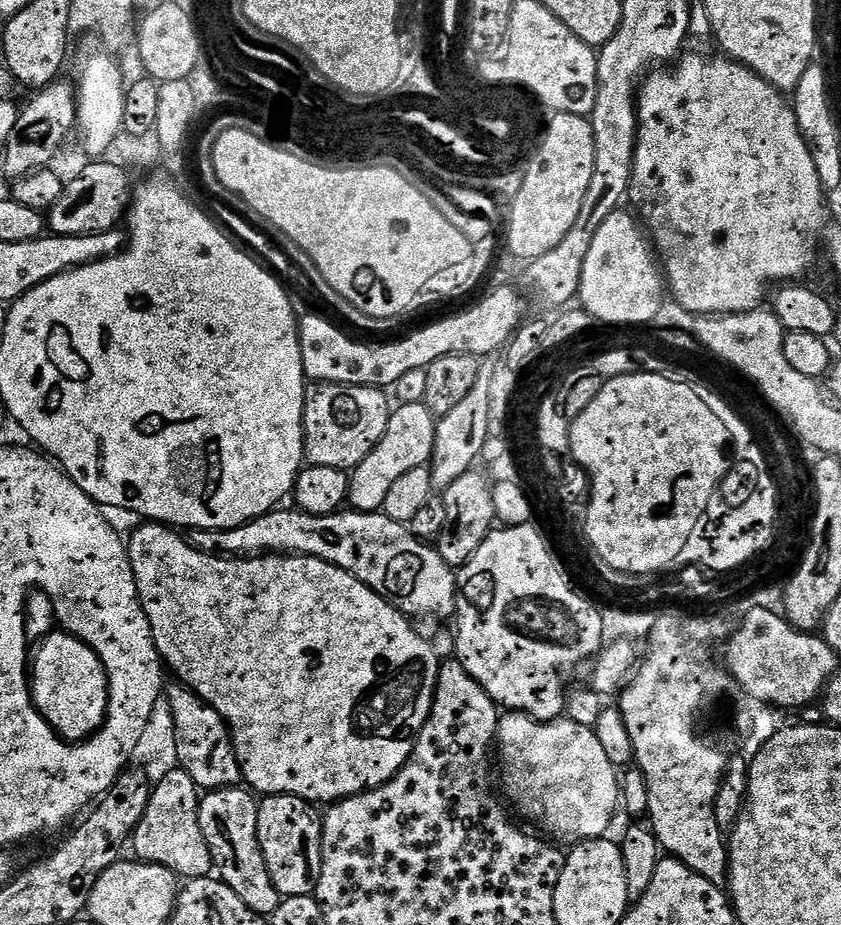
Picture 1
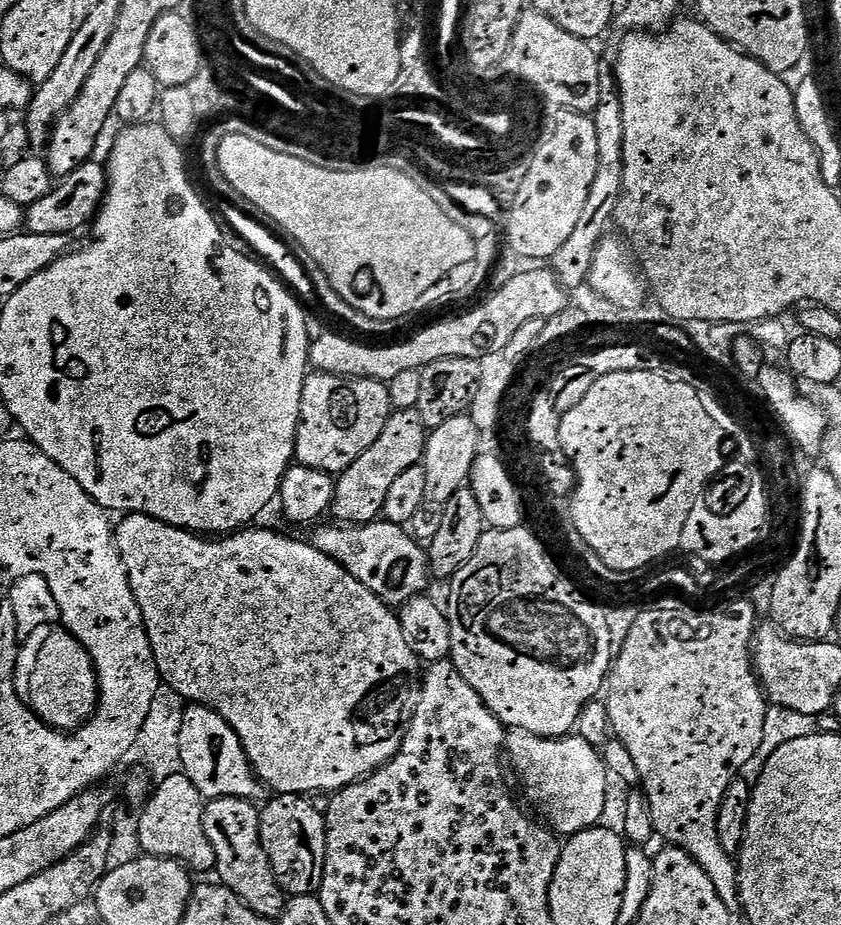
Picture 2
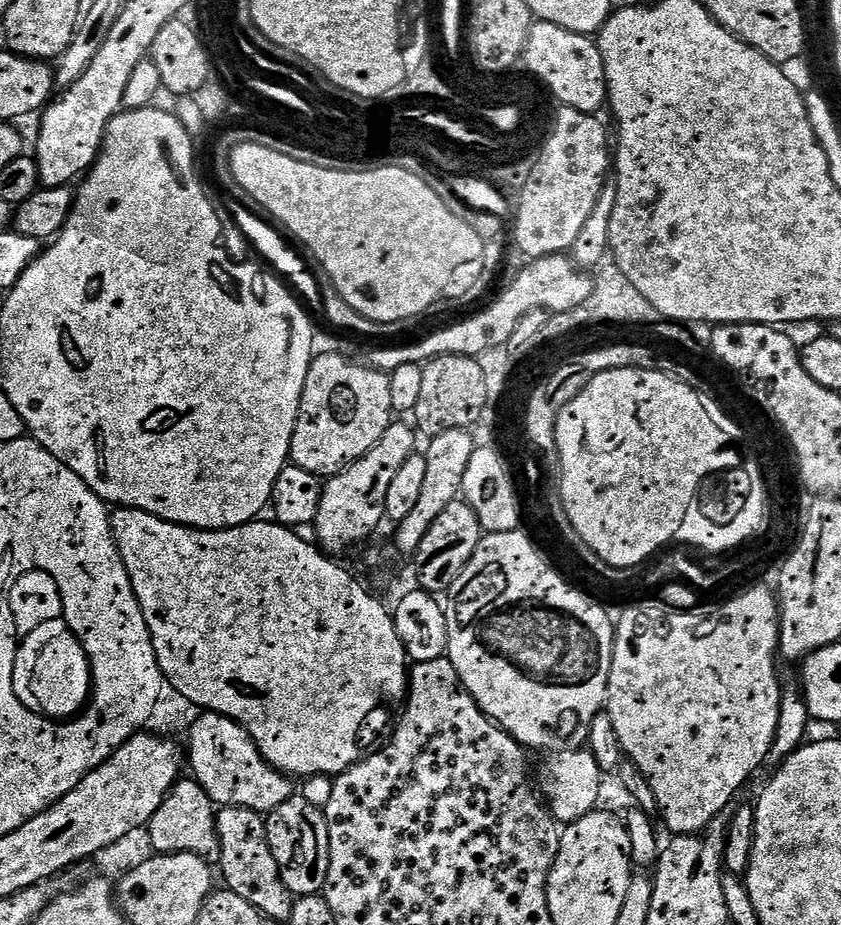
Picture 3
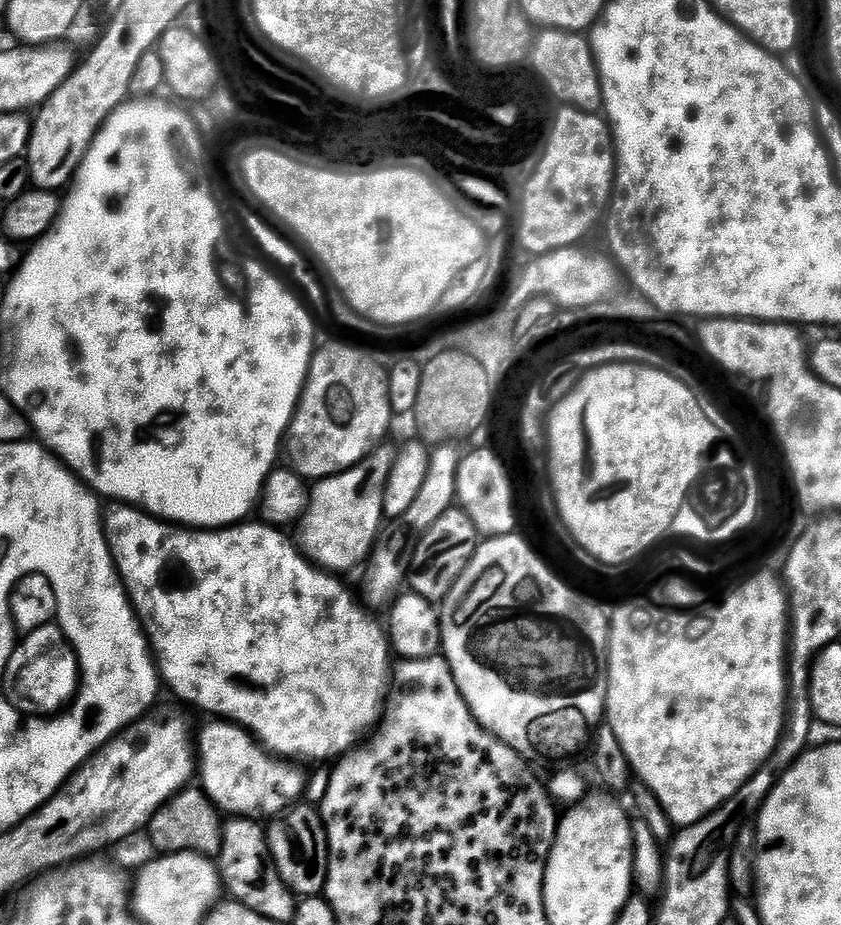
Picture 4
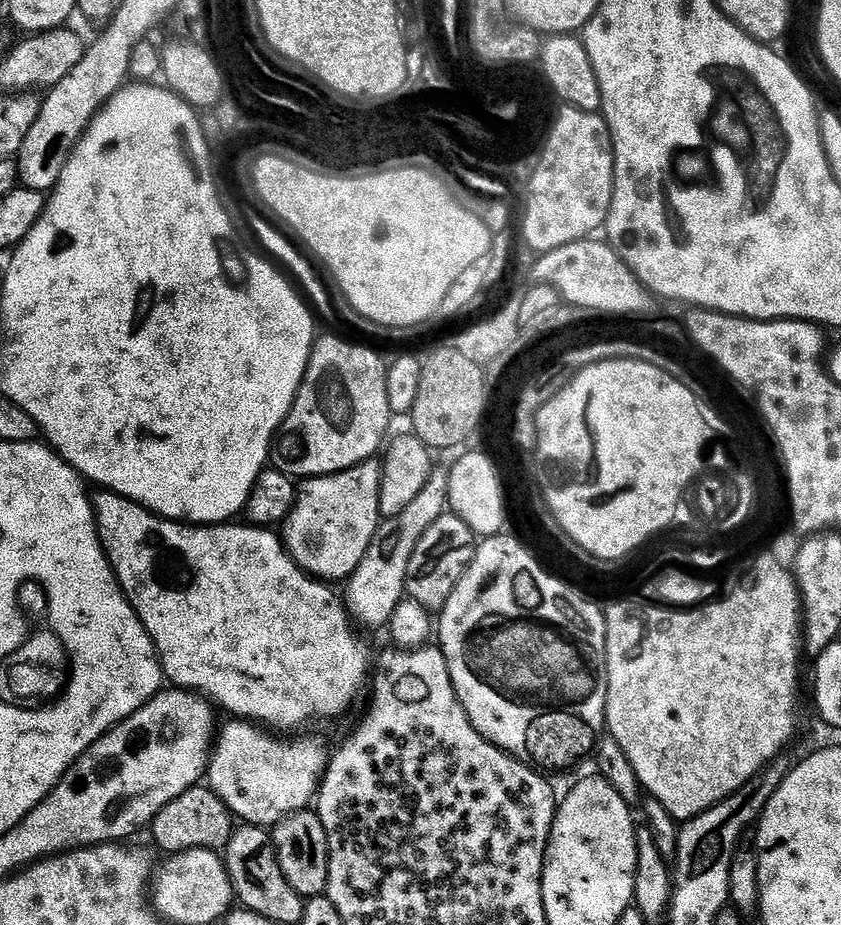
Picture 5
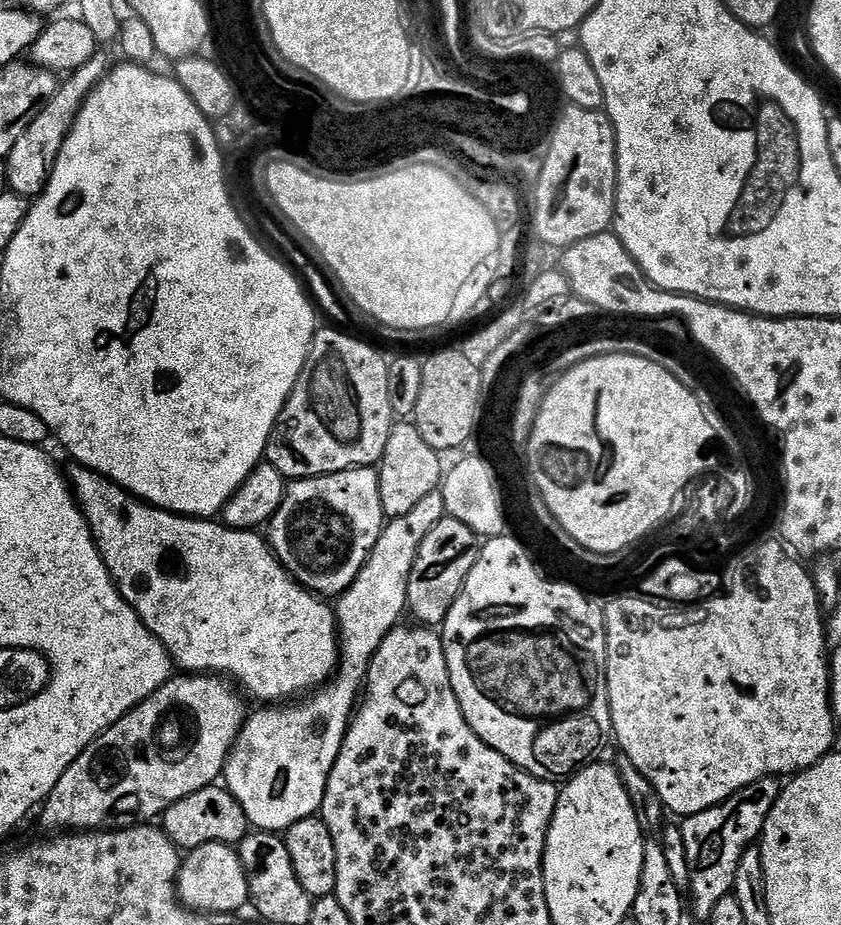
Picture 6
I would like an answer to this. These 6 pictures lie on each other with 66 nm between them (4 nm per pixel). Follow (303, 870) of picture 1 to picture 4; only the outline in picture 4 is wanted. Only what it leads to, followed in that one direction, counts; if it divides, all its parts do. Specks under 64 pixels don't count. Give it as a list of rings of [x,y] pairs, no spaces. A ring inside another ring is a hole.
[[[293,806],[279,818],[267,825],[268,845],[272,851],[272,861],[276,864],[282,882],[297,897],[320,896],[328,877],[328,835],[324,820],[315,807]]]

